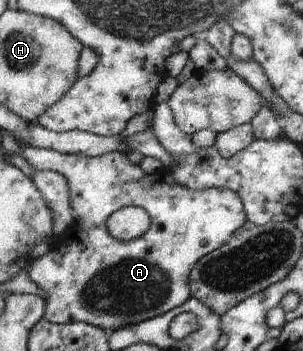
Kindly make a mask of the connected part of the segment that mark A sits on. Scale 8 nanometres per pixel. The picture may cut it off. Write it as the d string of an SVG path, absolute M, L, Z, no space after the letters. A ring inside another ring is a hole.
M22 144L21 156L35 170L54 170L65 176L70 206L75 210L73 222L55 248L50 247L47 253L35 259L27 268L29 279L45 294L44 318L56 325L85 322L109 333L181 306L191 298L189 273L195 263L223 246L231 234L247 221L243 203L232 190L191 190L183 184L177 184L168 169L161 168L153 174L145 174L139 165L128 160L125 153L110 152L90 157ZM140 205L150 216L151 228L144 236L130 241L113 238L106 223L111 213L123 207Z

